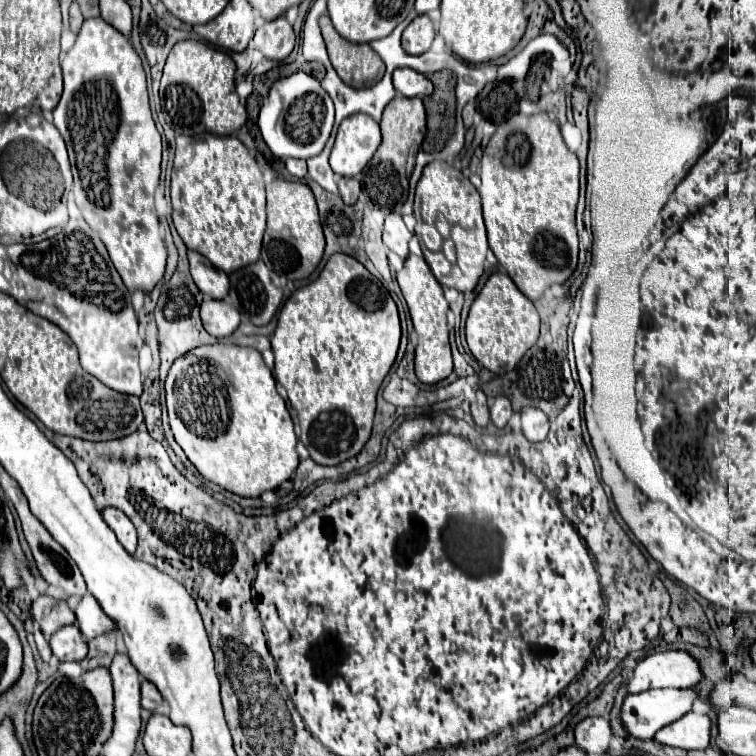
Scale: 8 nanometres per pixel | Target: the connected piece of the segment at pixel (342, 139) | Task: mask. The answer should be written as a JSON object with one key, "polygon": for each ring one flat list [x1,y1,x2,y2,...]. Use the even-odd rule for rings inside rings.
{"polygon":[[366,114,346,118,336,134,330,166,340,176,358,176,380,146,380,126]]}

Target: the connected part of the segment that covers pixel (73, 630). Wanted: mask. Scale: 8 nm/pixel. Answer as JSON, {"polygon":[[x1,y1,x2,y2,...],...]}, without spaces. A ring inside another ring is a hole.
{"polygon":[[62,626,56,630,56,634,48,640,52,654,60,662,70,662,70,660,82,660,88,654,88,646,78,630,78,626]]}

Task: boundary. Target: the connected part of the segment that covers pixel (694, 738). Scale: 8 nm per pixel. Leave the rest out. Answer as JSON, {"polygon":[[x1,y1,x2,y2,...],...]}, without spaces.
{"polygon":[[688,712,680,720,666,724,662,730,658,730,654,738,660,744,678,746,686,750,702,750,710,744,710,728,712,720,708,714]]}

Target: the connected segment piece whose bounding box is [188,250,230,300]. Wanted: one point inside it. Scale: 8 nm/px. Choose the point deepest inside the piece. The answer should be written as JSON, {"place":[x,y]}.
{"place":[214,282]}

